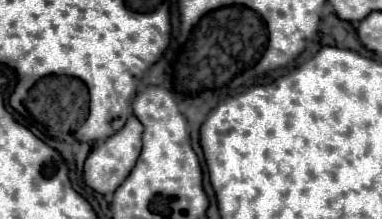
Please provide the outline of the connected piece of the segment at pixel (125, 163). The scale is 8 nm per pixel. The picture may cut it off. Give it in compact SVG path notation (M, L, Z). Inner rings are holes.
M130 116L126 120L126 124L114 136L98 142L92 148L92 152L88 154L88 158L84 162L84 182L94 192L100 192L104 196L112 194L118 188L118 184L122 184L122 180L130 174L130 170L134 168L134 164L138 160L138 154L140 154L140 148L142 148L140 136L142 136L142 124L138 122L136 116Z

